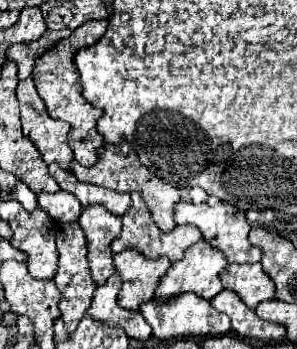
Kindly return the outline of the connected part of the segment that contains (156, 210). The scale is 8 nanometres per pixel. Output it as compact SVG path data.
M119 143L119 145L107 145L107 147L103 147L101 149L101 159L99 159L99 163L97 165L93 165L93 167L83 167L83 165L79 165L77 161L73 161L73 175L79 179L79 181L85 181L85 183L93 183L93 185L101 185L101 187L111 187L113 191L137 191L143 199L145 199L145 203L147 203L147 207L149 207L149 211L151 211L151 217L153 217L153 221L157 223L157 227L161 229L161 231L171 231L171 229L175 229L175 221L173 221L173 217L175 217L175 205L179 203L179 189L177 187L173 187L173 185L169 185L169 183L165 183L165 181L161 181L159 177L155 177L147 167L143 167L141 165L141 161L139 161L139 157L137 157L137 153L131 149L131 145L127 145L127 143Z

